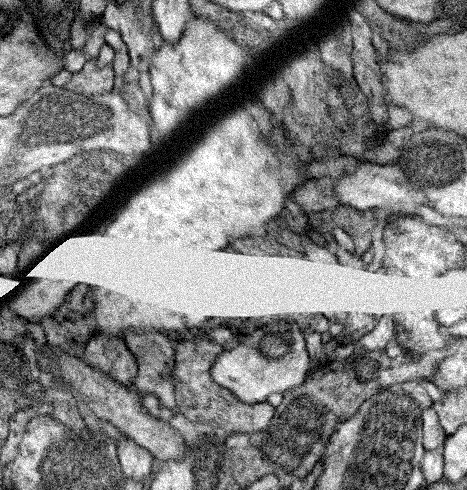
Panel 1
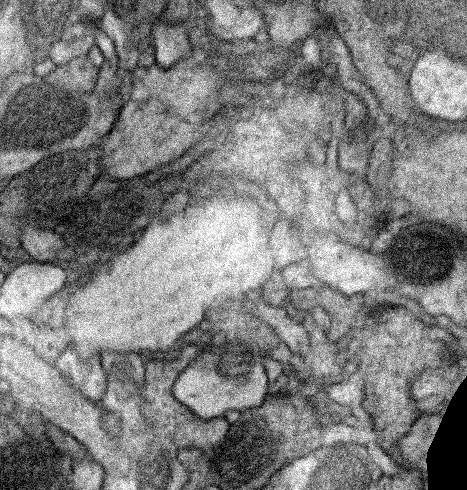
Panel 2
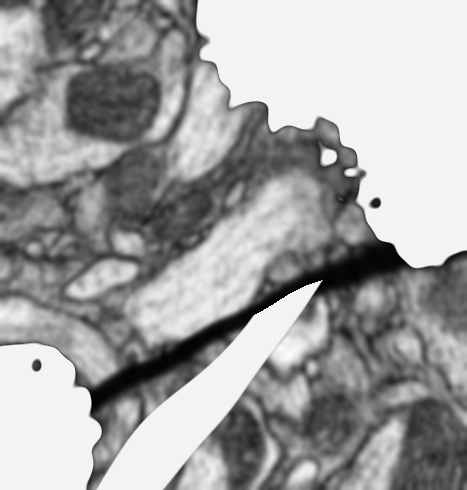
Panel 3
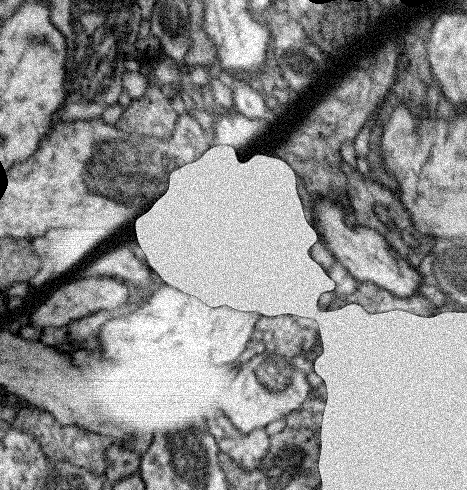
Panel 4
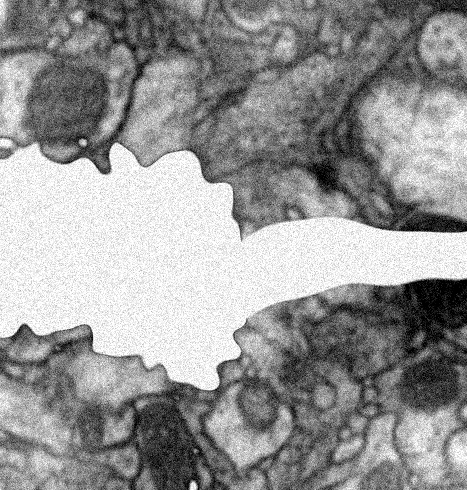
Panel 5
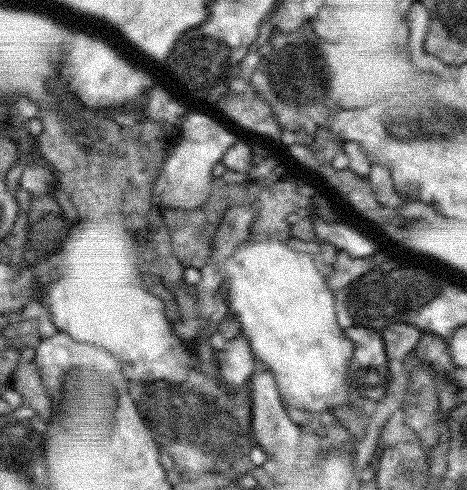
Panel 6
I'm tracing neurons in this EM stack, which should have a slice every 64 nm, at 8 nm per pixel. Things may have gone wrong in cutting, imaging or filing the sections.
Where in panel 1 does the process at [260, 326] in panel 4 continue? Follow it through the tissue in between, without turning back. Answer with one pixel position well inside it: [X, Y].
[284, 252]

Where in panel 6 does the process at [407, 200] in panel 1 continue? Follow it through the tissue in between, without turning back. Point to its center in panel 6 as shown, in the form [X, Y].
[185, 182]

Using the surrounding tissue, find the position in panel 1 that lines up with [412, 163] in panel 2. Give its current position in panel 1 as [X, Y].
[400, 69]

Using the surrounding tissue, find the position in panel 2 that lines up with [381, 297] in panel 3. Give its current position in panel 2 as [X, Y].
[327, 365]

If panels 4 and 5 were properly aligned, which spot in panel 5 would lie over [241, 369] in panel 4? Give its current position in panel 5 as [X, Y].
[222, 396]

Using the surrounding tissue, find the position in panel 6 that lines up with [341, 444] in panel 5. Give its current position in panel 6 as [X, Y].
[350, 165]

